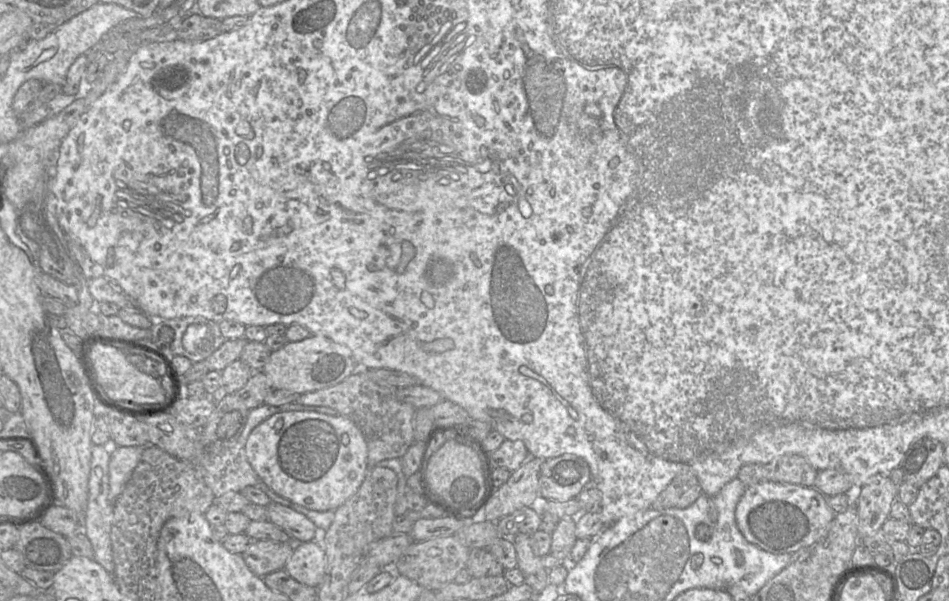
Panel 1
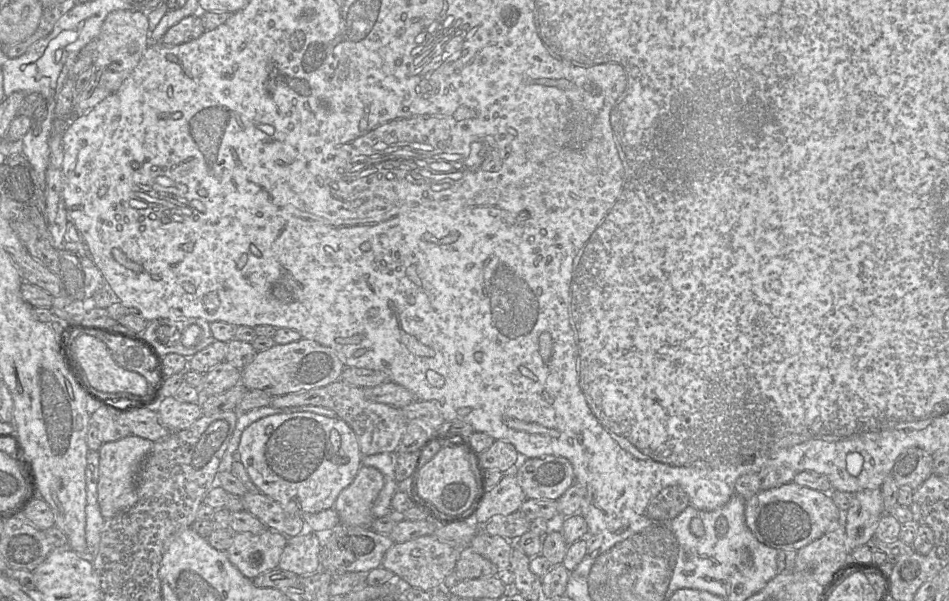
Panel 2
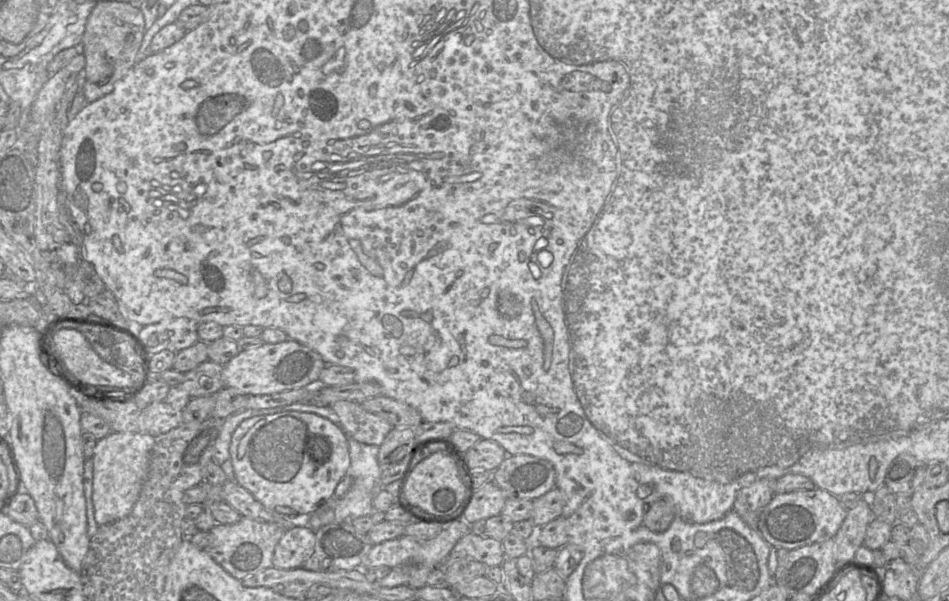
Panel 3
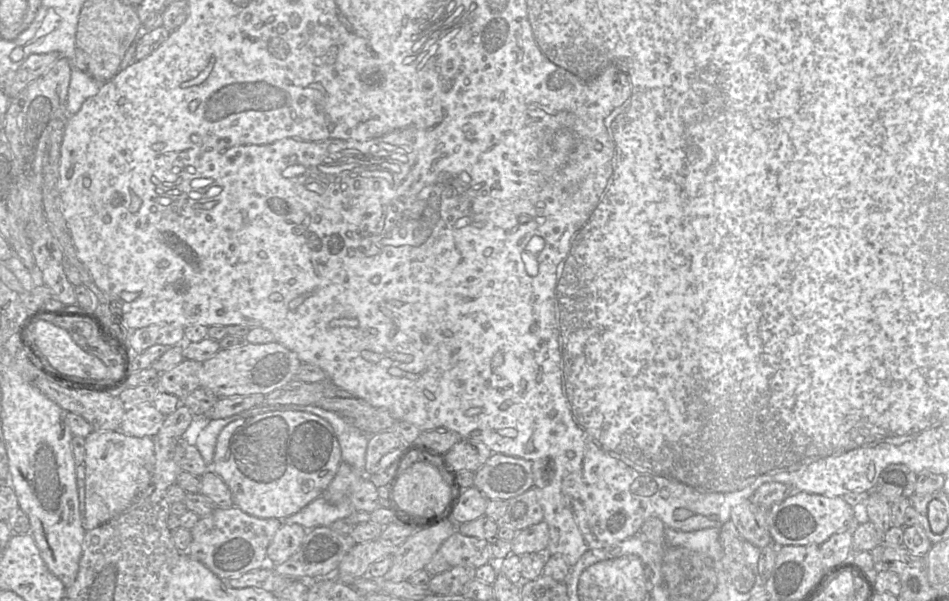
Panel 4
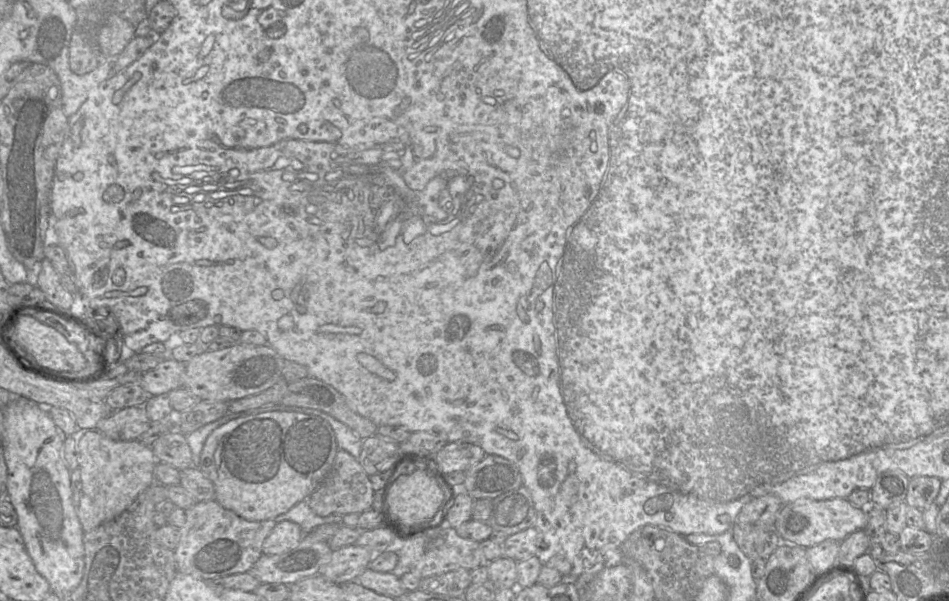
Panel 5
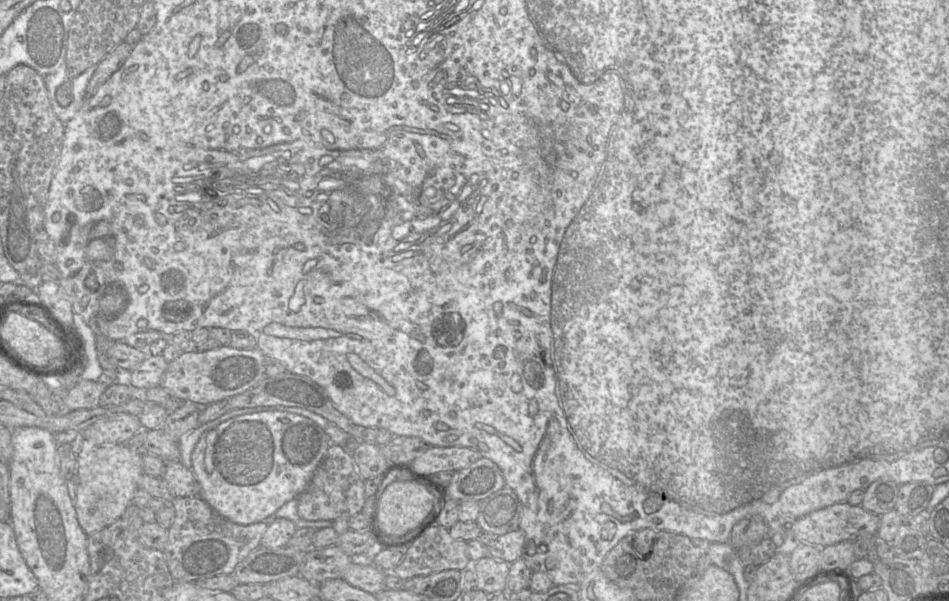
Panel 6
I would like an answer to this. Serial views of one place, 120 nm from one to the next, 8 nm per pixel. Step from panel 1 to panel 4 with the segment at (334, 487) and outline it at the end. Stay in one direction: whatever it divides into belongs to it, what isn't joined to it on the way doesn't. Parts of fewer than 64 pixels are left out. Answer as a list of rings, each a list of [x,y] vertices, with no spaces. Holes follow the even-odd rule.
[[[272,411],[226,425],[218,436],[210,469],[229,487],[235,507],[259,518],[284,519],[321,497],[341,462],[339,442],[327,420],[305,411]]]

